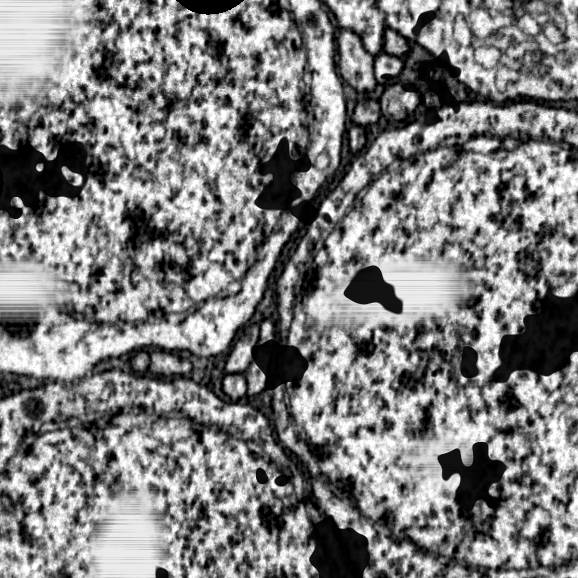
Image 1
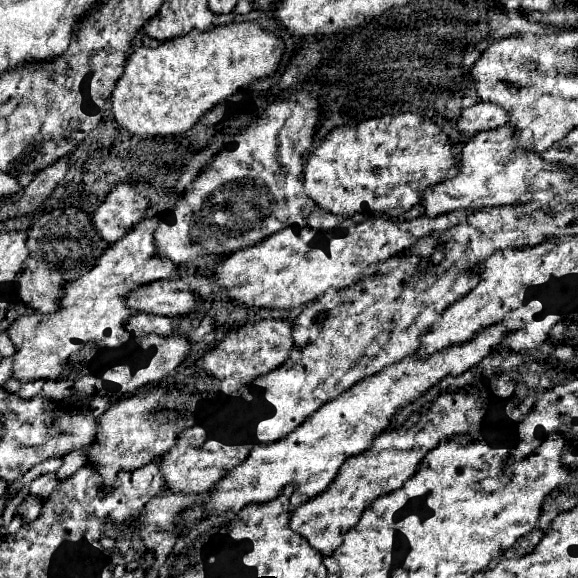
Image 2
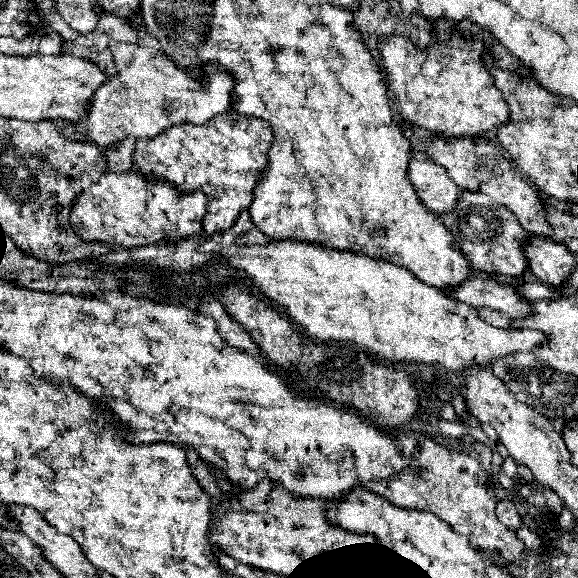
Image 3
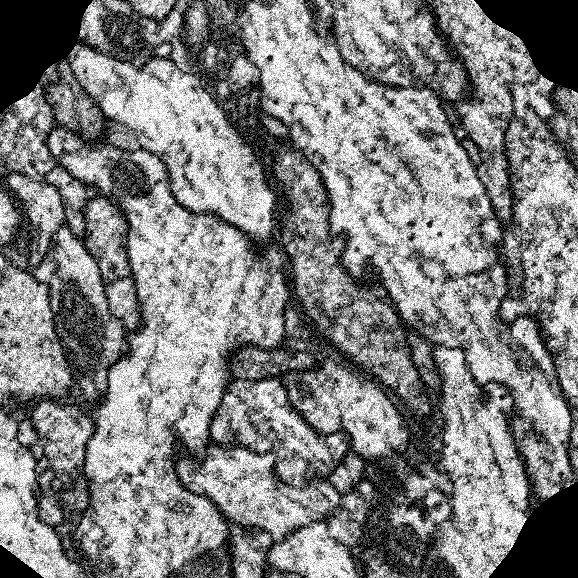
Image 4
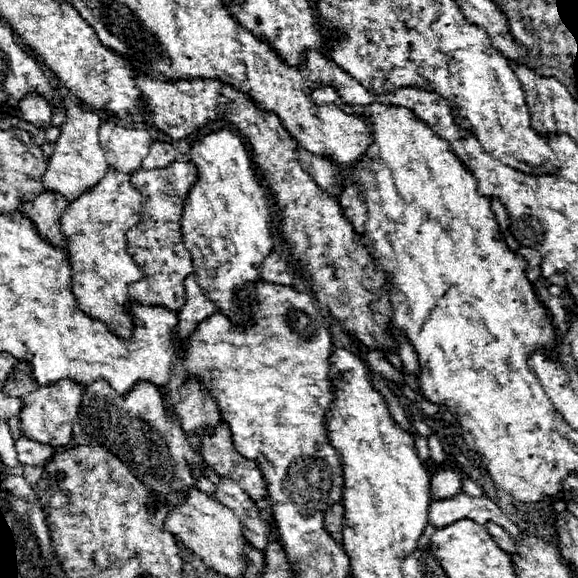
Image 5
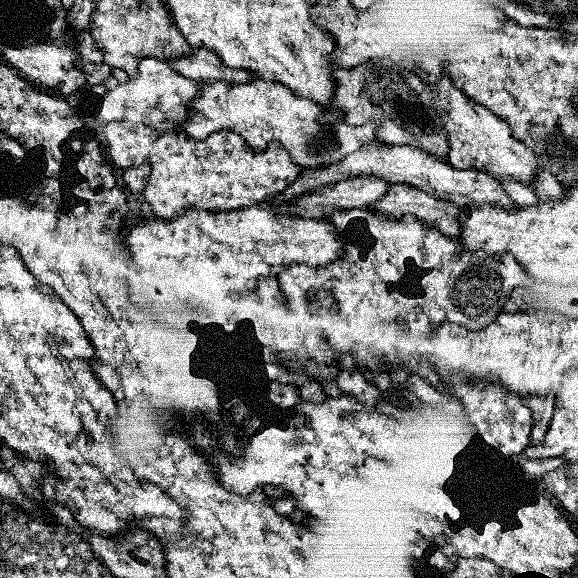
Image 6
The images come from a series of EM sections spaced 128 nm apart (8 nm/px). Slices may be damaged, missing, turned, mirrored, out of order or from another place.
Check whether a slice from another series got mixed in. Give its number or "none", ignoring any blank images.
1

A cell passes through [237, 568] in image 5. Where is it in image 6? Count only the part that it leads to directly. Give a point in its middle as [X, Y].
[480, 141]

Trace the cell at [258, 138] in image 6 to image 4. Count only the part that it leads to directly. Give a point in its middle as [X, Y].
[239, 481]

